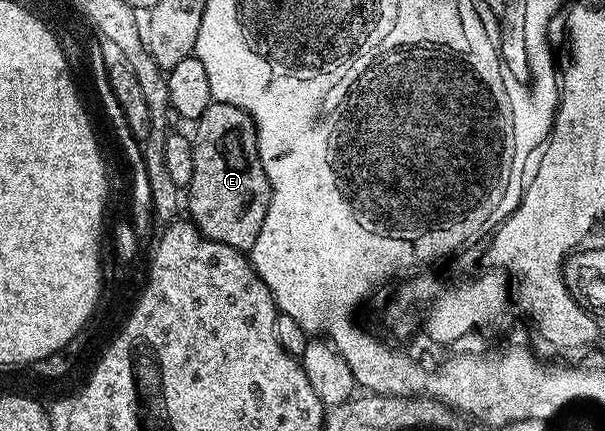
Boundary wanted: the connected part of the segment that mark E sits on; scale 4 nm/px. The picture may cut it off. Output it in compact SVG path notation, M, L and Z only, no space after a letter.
M213 102L194 126L195 173L187 187L188 217L203 236L242 252L252 251L271 200L271 184L259 160L253 117L235 104Z

